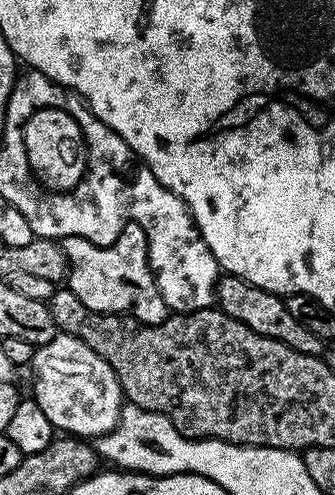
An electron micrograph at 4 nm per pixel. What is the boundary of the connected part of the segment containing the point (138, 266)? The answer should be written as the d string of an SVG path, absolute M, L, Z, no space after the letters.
M128 224L110 246L98 246L77 236L64 237L62 245L68 259L66 286L76 295L78 302L90 306L92 312L118 312L150 325L168 319L170 310L148 264L148 239L142 226Z

